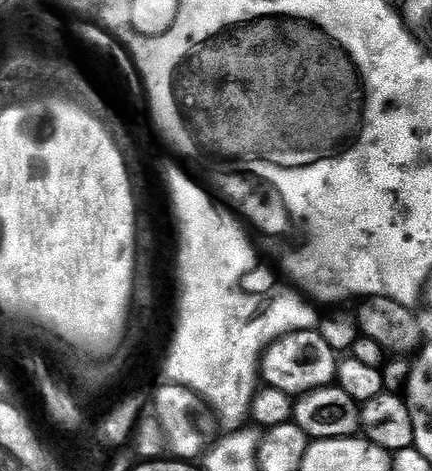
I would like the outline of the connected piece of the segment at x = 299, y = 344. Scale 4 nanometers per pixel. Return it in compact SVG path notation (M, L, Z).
M320 331L292 332L273 341L265 349L265 355L261 358L259 376L268 387L282 391L292 398L300 398L306 392L330 387L337 379L338 363L338 349L327 346L327 338L323 338Z

